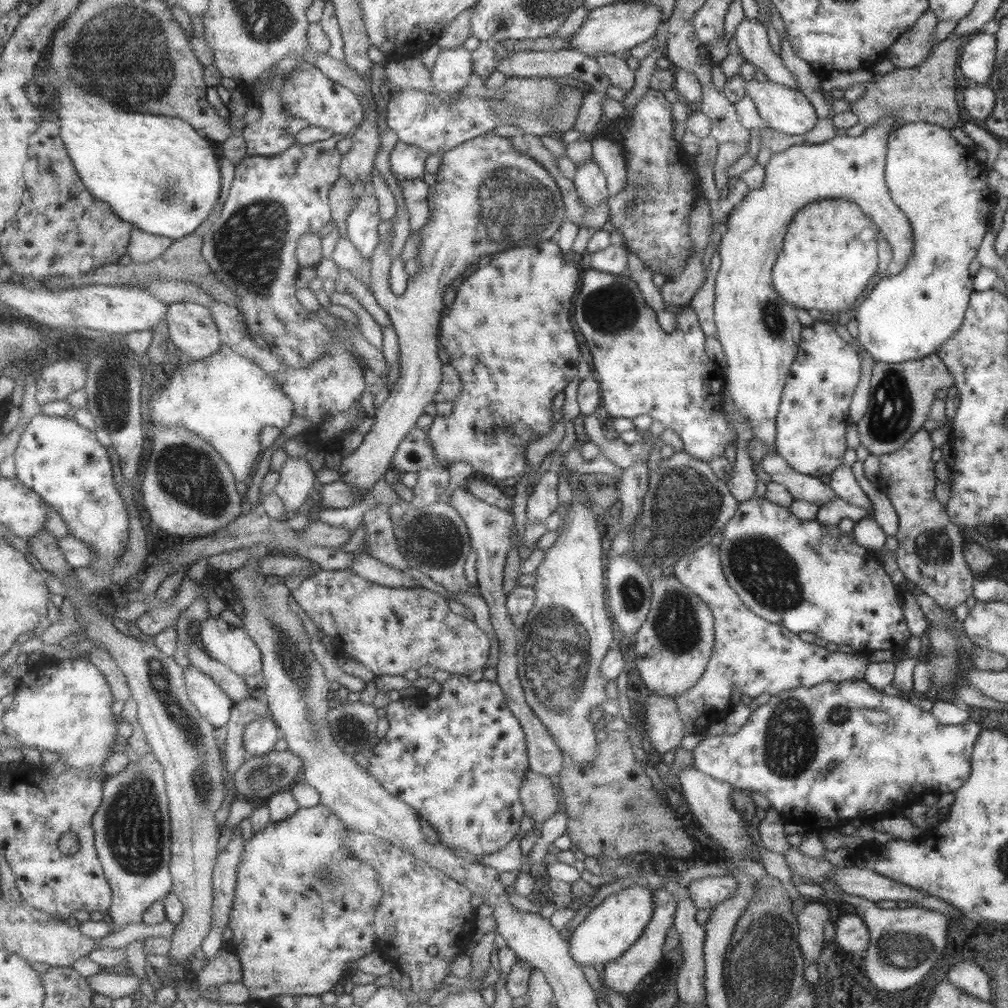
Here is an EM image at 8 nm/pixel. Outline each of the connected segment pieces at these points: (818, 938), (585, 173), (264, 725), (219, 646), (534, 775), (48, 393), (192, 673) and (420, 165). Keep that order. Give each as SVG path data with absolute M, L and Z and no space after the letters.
M810 902L796 915L798 922L797 945L804 957L804 963L816 962L819 951L826 945L823 938L823 924L829 920L829 910L819 902Z
M593 155L576 167L574 183L583 203L587 207L595 207L597 203L607 202L610 197L606 189L605 175L595 163Z
M269 709L247 725L244 734L245 748L250 756L259 757L275 750L275 744L282 736L279 725L273 716L268 716Z
M209 618L201 626L203 647L211 656L229 666L243 678L263 672L262 649L247 629L239 628L225 620Z
M533 770L527 772L527 780L520 789L521 800L526 809L526 816L537 821L547 821L559 810L559 799L554 792L556 785L548 776Z
M55 362L41 372L36 400L39 404L49 404L57 400L65 401L69 394L83 390L88 373L83 362Z
M194 665L184 668L190 699L197 705L201 714L223 732L229 724L234 701L213 677Z
M400 142L391 153L391 169L399 179L419 179L425 178L427 174L427 158L431 153L426 152L419 146L412 146L405 142Z

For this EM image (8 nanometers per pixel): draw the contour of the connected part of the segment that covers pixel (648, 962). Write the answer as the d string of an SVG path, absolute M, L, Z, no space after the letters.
M663 888L654 890L653 894L654 912L651 914L651 920L647 923L646 930L642 932L642 936L639 936L637 942L633 943L626 952L623 952L621 957L607 962L603 967L603 984L601 984L603 1000L606 1000L605 988L618 992L624 997L631 994L631 990L643 980L643 976L647 976L653 968L660 964L661 955L665 952L665 944L667 944L667 930L673 925L675 898Z

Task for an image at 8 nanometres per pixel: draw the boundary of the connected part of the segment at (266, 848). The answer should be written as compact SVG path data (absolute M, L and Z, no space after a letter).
M323 804L312 808L301 807L298 812L289 819L280 822L271 822L269 827L261 833L254 834L254 838L247 842L243 863L238 873L238 888L236 889L233 912L231 912L230 928L233 932L233 942L237 955L240 957L244 968L245 986L248 986L252 1000L272 1001L274 997L283 995L303 996L320 995L332 990L339 984L339 980L350 978L351 962L359 961L377 949L378 937L375 934L375 913L384 896L384 890L379 883L378 873L369 867L369 864L355 859L344 846L347 826L337 816L333 809Z

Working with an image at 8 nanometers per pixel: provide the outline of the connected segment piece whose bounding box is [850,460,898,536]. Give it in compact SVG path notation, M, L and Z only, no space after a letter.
M857 460L850 467L850 470L861 490L868 495L869 500L872 502L872 517L879 525L879 528L887 536L895 535L898 529L898 516L887 495L864 476L861 460Z

